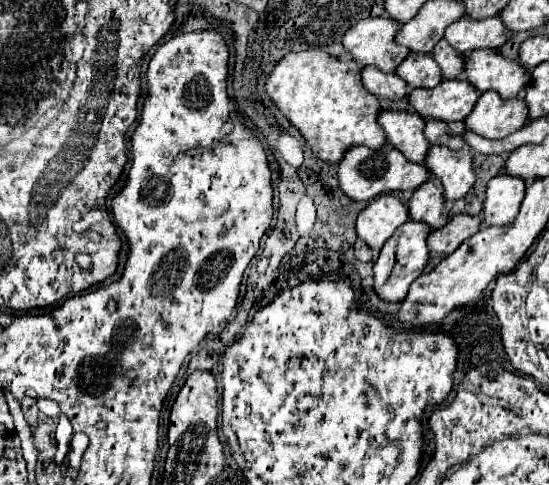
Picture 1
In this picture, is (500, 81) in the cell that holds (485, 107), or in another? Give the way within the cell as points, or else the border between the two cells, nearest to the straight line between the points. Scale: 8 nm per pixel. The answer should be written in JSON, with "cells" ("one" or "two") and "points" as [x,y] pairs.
{"cells":"two","points":[[481,93],[490,90],[495,90],[496,92],[498,92],[502,100],[511,100],[512,98],[520,97]]}

